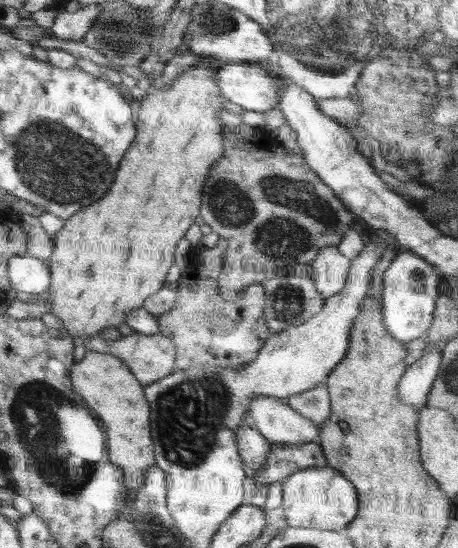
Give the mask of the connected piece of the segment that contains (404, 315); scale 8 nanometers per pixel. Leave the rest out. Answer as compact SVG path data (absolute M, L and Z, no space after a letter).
M402 250L391 260L383 275L383 290L381 292L382 324L396 342L406 347L413 340L419 339L429 329L434 318L436 300L439 296L439 284L442 275L431 263L419 255Z

